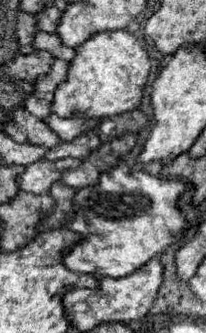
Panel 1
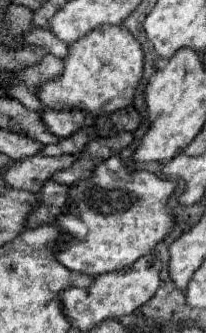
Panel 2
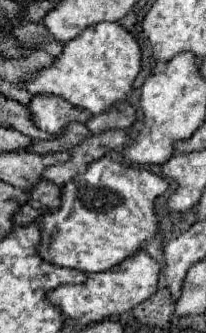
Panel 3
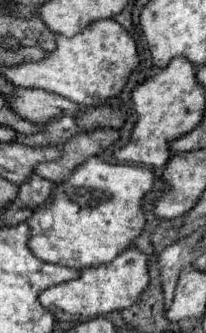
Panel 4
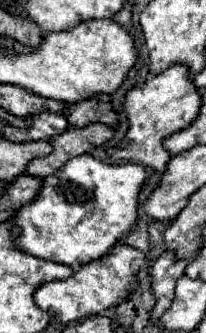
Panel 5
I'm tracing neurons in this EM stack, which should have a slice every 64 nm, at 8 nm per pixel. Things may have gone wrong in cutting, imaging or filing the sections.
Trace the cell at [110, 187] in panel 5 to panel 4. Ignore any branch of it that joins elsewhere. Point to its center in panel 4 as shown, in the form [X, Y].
[98, 212]

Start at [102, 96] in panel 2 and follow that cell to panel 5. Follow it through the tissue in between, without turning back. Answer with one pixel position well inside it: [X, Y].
[95, 59]

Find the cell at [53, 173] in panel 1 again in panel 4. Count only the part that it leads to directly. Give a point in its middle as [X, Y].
[14, 162]

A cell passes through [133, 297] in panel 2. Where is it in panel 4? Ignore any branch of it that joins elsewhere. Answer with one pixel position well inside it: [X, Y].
[97, 291]

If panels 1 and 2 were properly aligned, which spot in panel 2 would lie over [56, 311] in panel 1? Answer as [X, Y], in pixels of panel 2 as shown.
[58, 312]

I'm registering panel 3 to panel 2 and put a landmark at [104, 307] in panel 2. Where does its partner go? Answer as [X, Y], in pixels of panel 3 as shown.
[104, 307]

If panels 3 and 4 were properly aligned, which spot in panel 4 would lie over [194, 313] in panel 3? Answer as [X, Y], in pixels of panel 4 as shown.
[195, 309]

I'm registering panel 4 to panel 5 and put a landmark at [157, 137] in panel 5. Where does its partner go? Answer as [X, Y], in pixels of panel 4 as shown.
[156, 138]

